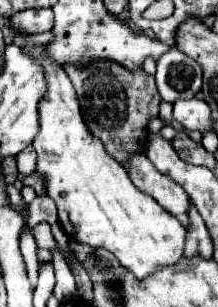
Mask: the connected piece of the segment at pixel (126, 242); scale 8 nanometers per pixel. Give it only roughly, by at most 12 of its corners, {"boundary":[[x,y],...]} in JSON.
{"boundary":[[69,78],[33,140],[69,238],[137,278],[185,228],[87,130]]}

